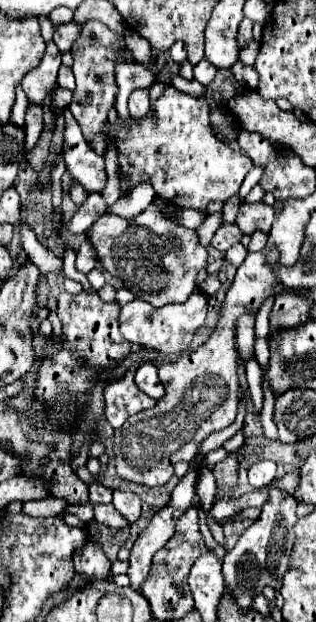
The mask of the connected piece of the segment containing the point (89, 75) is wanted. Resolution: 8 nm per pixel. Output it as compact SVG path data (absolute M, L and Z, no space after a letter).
M88 21L80 33L80 39L72 47L72 57L74 57L74 77L76 77L76 89L72 95L72 103L68 105L70 113L74 119L80 123L80 129L88 141L88 145L100 153L100 157L106 155L106 139L104 139L104 123L108 117L108 111L116 105L116 95L118 95L118 83L116 83L116 65L118 65L118 55L124 51L124 57L128 63L134 63L132 53L128 51L124 43L124 35L118 35L116 31L108 29L100 21Z

